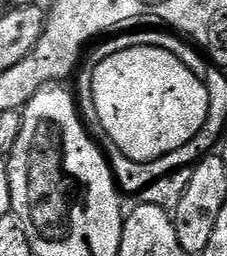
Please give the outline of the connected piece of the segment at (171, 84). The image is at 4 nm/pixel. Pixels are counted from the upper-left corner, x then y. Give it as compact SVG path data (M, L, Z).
M161 47L127 48L125 51L117 52L114 56L102 60L102 62L96 64L91 71L93 74L93 100L98 110L98 120L106 132L106 136L110 136L113 147L115 147L117 151L121 150L121 152L129 158L129 163L139 164L142 162L153 162L159 158L164 158L170 152L178 152L178 148L192 145L192 141L209 125L208 90L204 87L204 85L206 85L205 79L194 76L194 72L190 72L190 68L187 64L182 60L178 60L170 51L163 50Z

